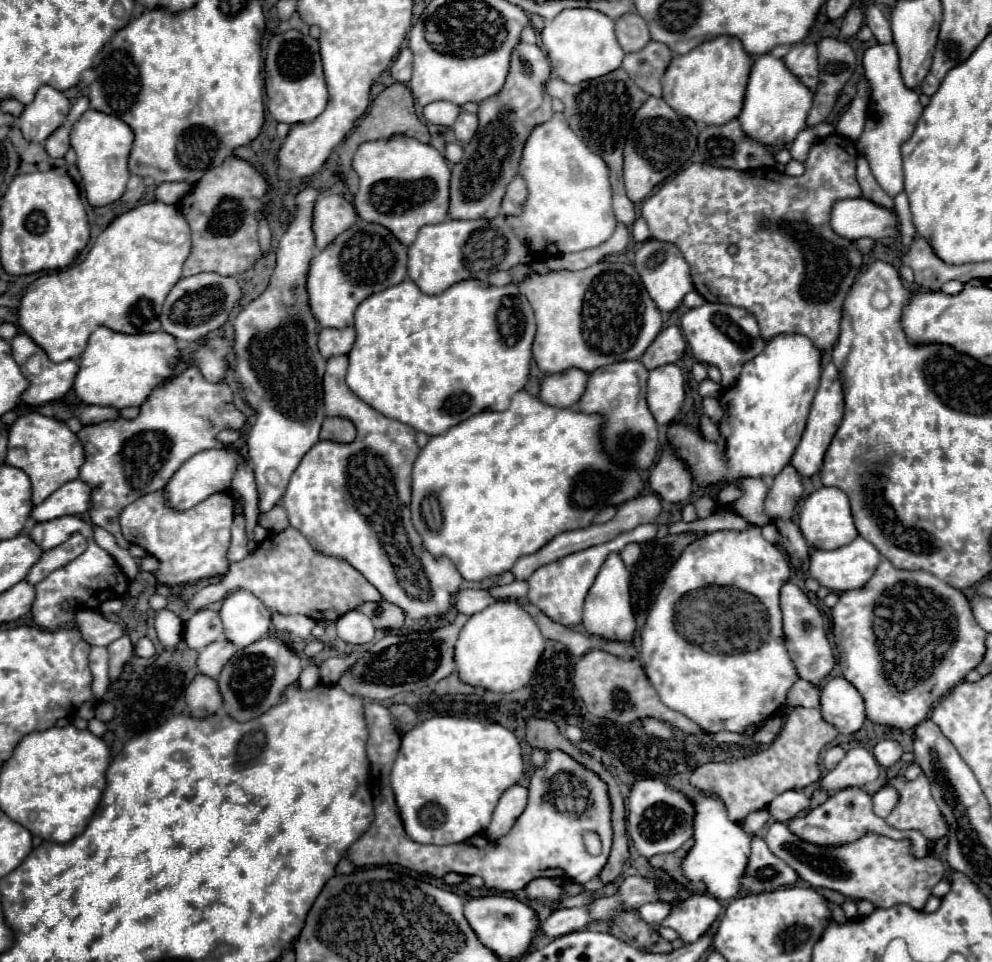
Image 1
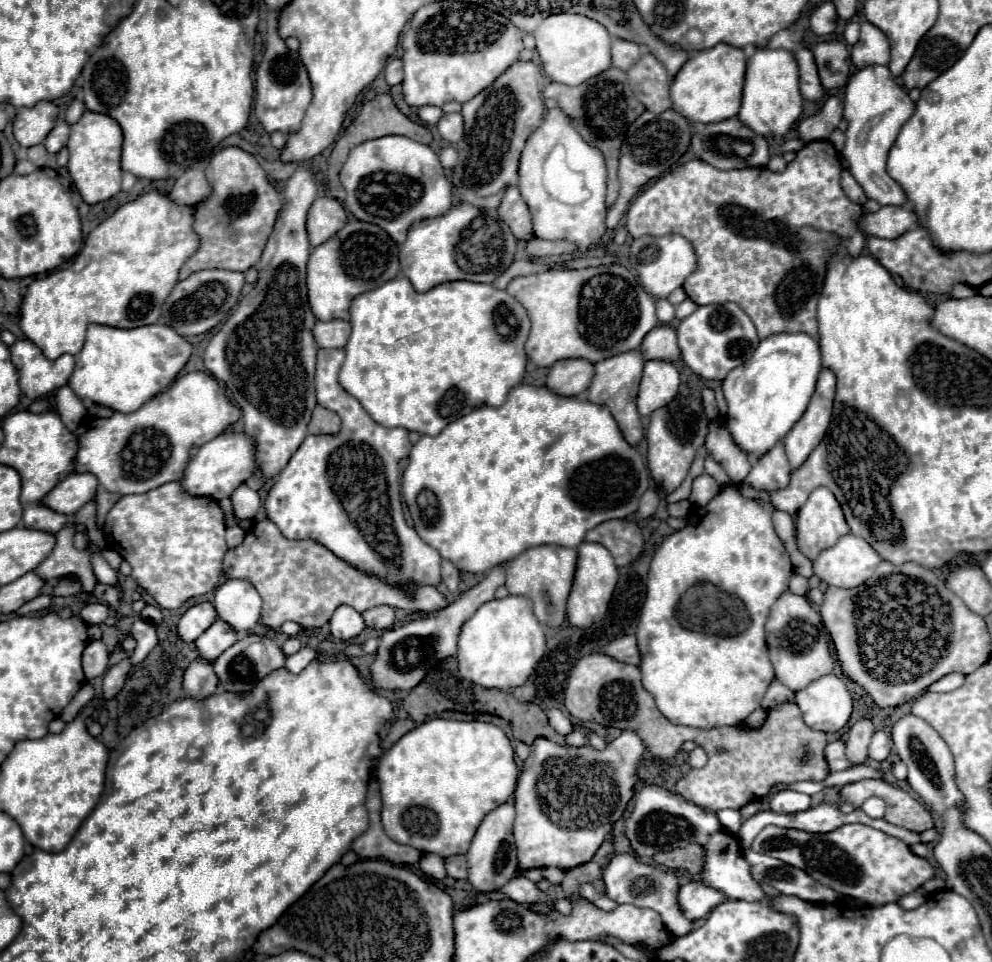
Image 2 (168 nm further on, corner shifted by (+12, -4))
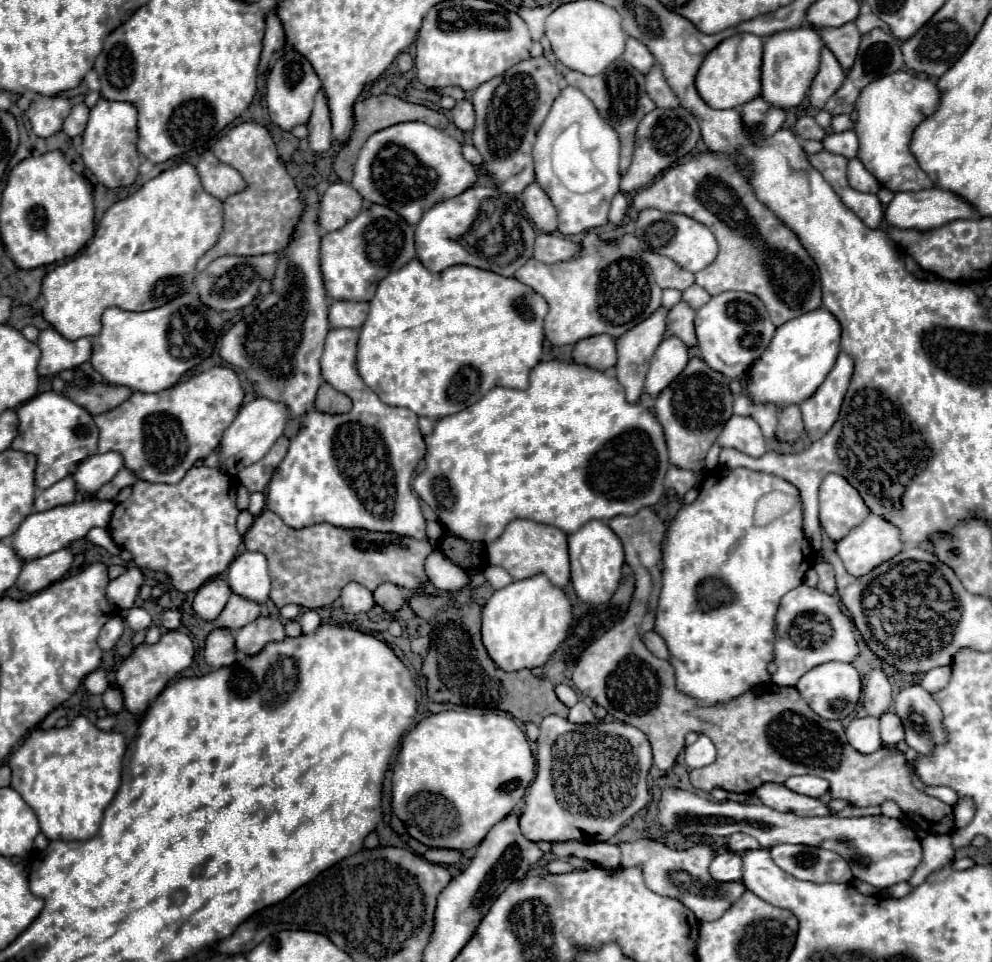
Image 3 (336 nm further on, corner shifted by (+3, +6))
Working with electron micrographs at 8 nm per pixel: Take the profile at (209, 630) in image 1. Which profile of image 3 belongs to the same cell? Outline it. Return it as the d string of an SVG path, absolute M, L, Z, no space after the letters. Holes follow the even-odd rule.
M212 579L196 591L192 607L202 619L214 621L222 613L230 595L232 595L232 589L224 579Z

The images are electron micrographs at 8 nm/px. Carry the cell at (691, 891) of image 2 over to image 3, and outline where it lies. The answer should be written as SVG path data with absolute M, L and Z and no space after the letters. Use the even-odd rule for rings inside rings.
M722 851L710 863L710 873L718 881L740 881L742 877L742 855L734 851Z

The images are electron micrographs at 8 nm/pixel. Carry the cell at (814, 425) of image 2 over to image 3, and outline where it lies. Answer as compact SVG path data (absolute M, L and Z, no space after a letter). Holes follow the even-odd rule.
M840 351L836 365L824 379L824 383L816 389L812 397L800 403L804 429L812 441L818 441L838 419L848 383L854 373L854 359Z

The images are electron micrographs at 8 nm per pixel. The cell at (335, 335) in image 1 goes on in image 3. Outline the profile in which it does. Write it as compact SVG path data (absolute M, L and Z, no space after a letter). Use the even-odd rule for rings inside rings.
M332 301L328 321L332 327L350 327L358 329L366 321L368 315L368 303L356 303L356 301Z

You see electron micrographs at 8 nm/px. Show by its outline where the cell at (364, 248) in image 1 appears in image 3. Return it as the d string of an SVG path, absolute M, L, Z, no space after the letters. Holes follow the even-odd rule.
M370 205L338 231L322 235L320 265L324 287L332 299L370 301L376 293L376 285L414 257L414 227L394 209L388 209L386 205Z

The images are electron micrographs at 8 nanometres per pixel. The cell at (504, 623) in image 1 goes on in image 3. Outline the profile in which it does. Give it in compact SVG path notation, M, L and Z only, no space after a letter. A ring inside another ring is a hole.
M544 573L514 581L512 585L494 591L482 609L482 643L490 659L504 671L534 669L566 639L572 623L572 603L564 589L552 585Z

